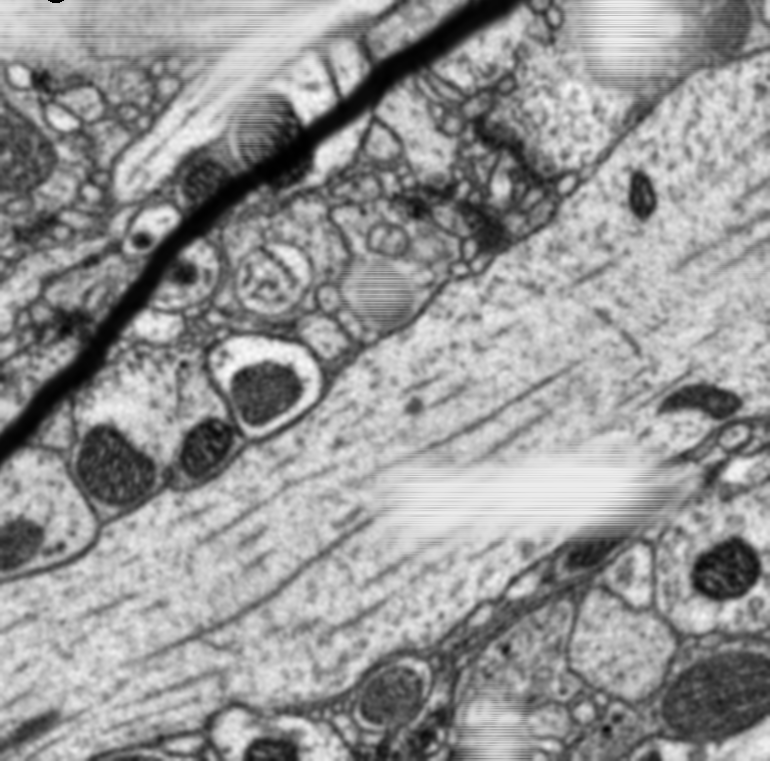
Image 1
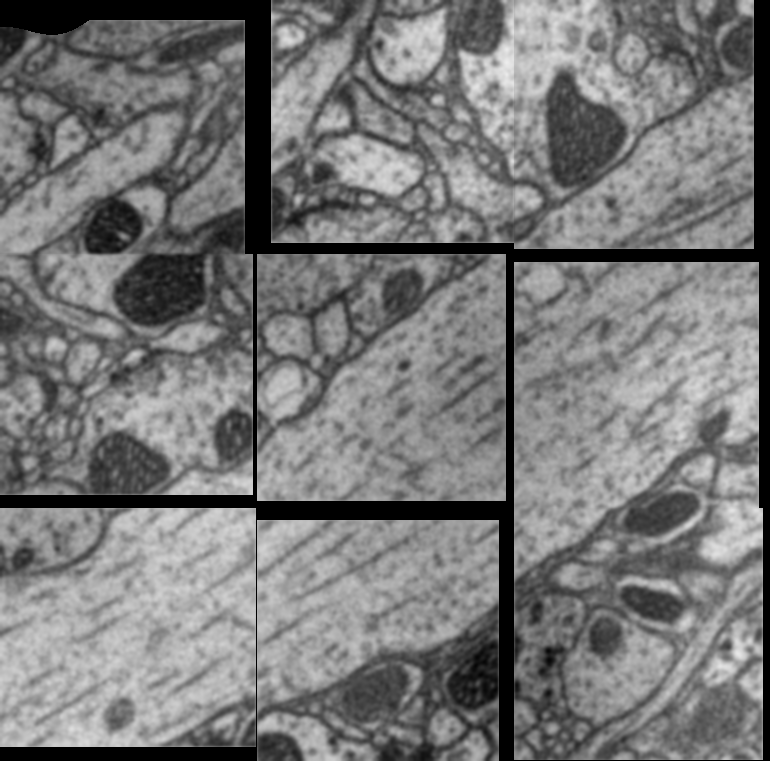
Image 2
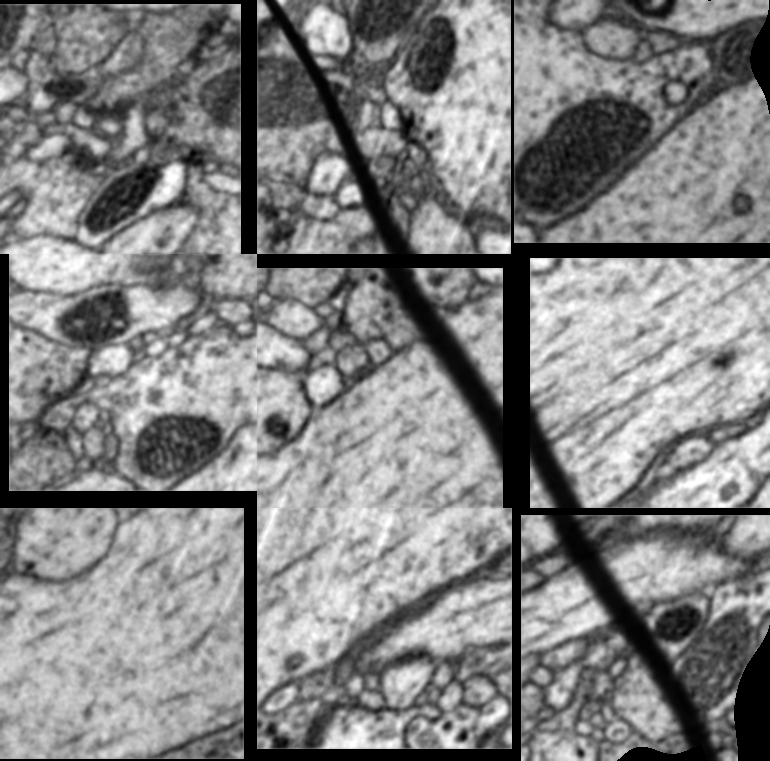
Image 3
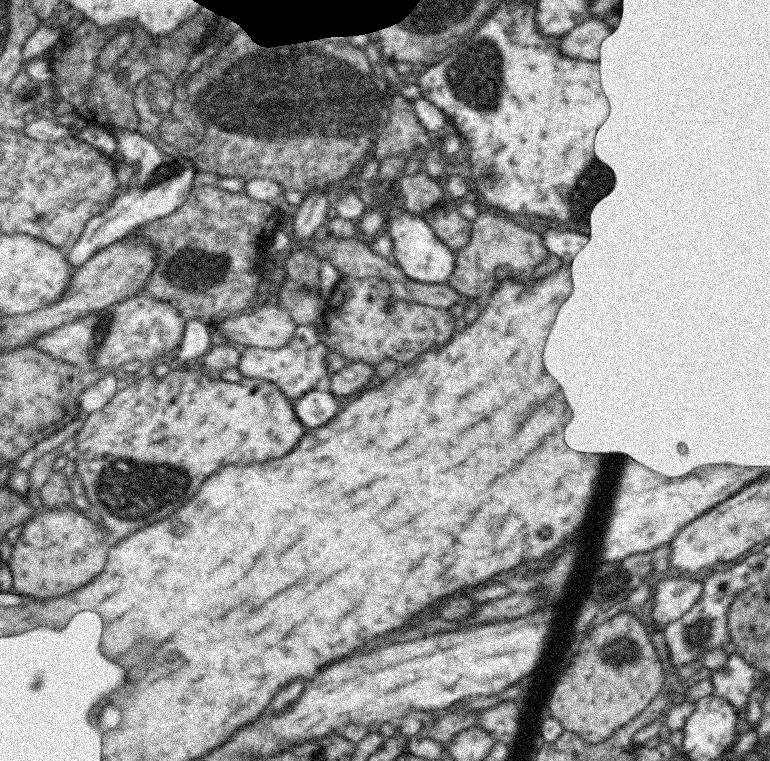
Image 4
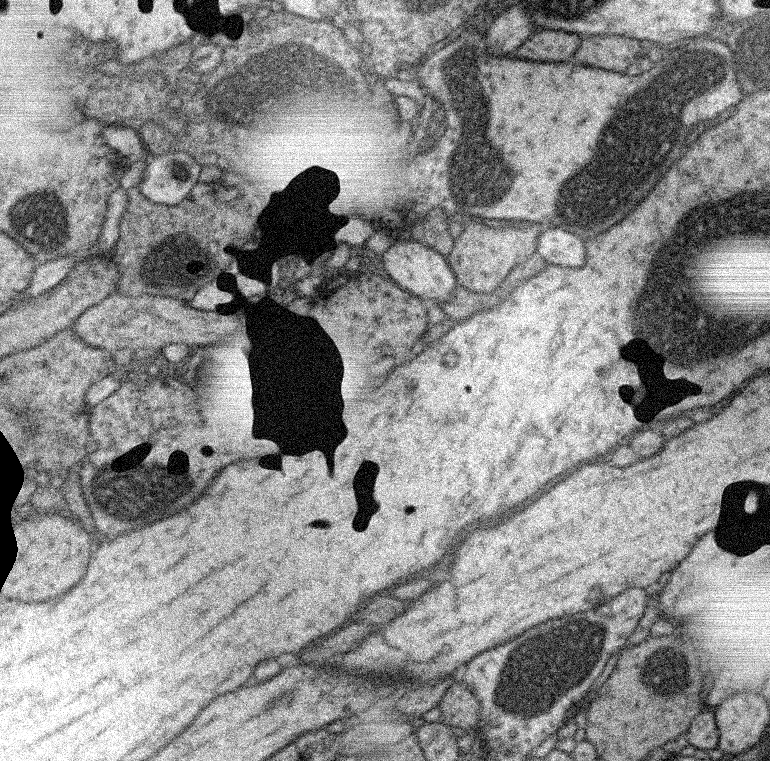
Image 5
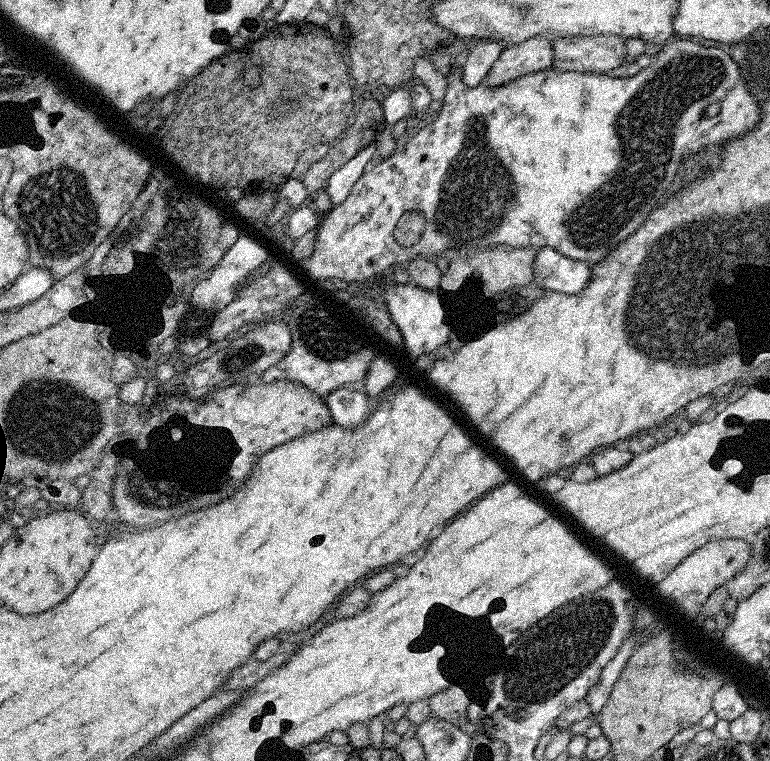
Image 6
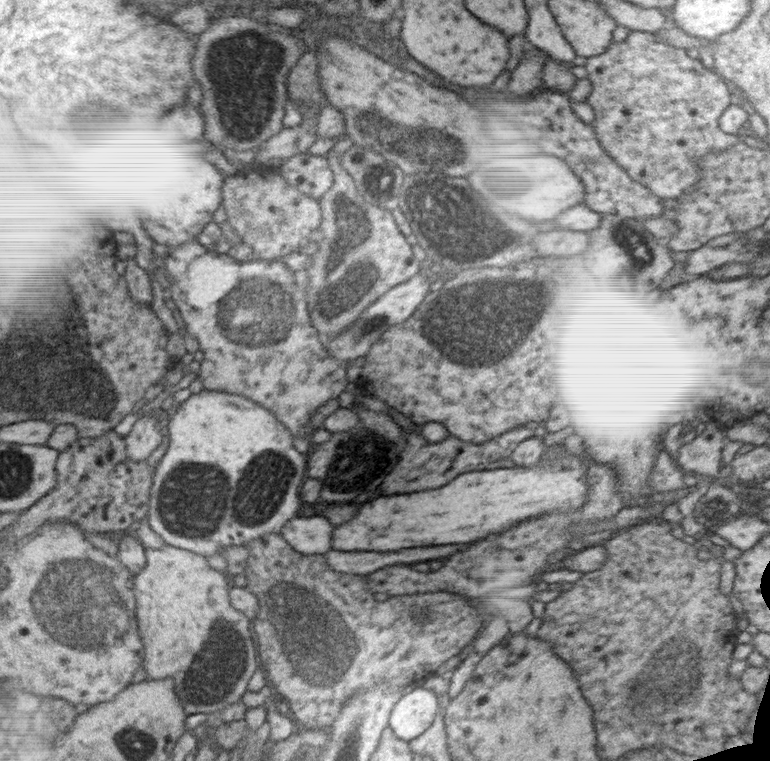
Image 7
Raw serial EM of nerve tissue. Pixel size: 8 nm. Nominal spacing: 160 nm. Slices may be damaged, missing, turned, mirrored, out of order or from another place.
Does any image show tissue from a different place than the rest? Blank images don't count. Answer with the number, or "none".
7

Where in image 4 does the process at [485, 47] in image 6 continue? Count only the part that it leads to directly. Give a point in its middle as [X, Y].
[558, 12]

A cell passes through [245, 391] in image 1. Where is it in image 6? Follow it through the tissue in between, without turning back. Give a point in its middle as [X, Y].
[352, 408]

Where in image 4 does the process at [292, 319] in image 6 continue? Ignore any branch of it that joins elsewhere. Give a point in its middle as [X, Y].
[297, 368]

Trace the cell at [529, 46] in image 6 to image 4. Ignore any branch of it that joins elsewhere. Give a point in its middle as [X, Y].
[590, 41]

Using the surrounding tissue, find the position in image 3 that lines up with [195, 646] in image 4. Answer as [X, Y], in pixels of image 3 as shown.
[186, 630]

